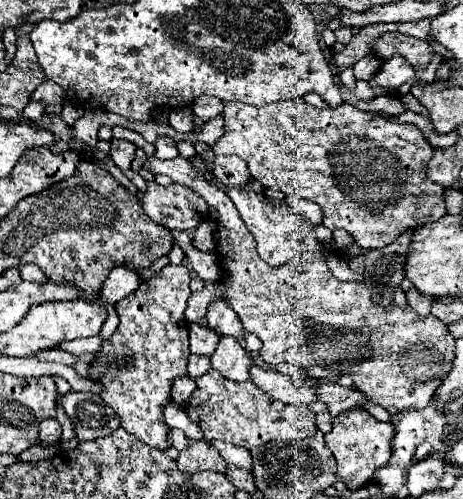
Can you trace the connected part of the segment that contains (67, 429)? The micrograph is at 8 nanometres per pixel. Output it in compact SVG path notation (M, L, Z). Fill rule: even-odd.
M59 395L57 402L57 420L62 423L62 436L60 442L66 442L75 436L73 424L71 420L66 416L64 409L62 408L62 397Z

